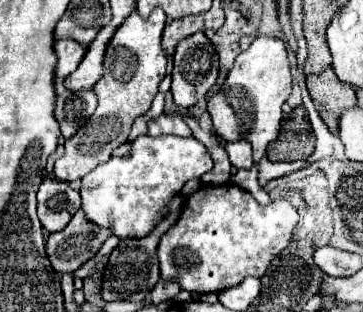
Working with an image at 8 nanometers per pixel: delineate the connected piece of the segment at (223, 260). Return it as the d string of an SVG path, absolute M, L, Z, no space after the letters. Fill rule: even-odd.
M233 183L203 185L185 201L177 225L161 237L157 249L161 279L177 281L181 289L199 295L235 287L245 277L261 279L269 263L289 245L297 221L297 209L287 199L259 205L251 193Z

